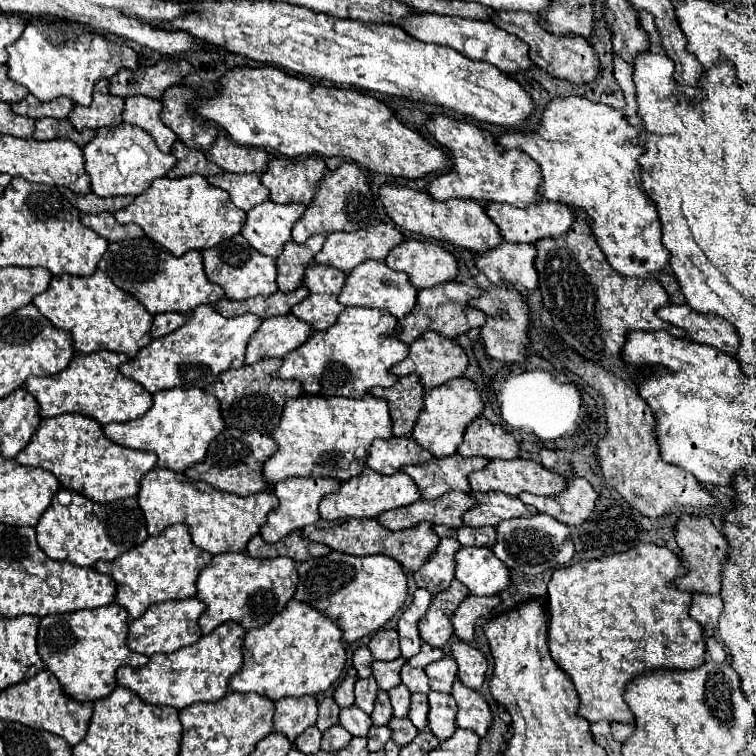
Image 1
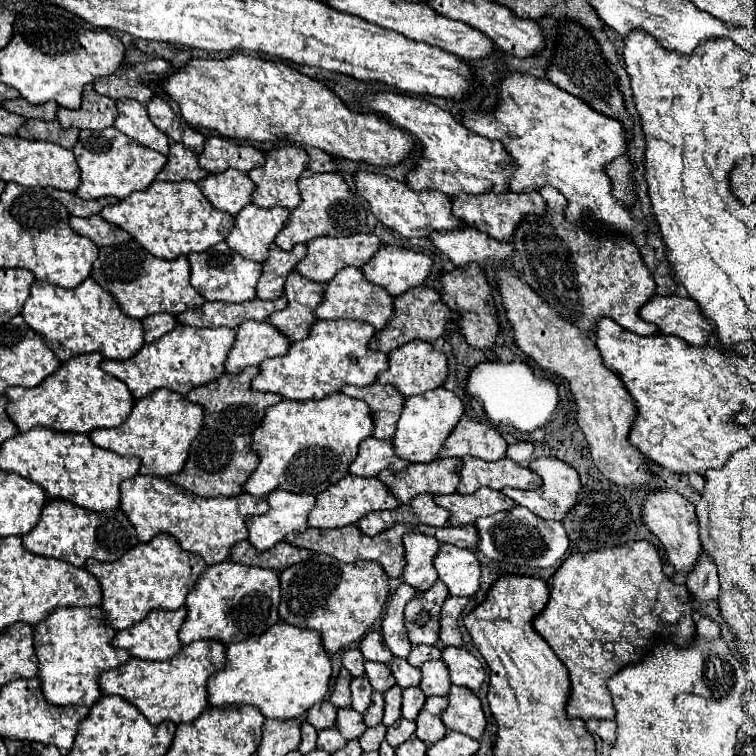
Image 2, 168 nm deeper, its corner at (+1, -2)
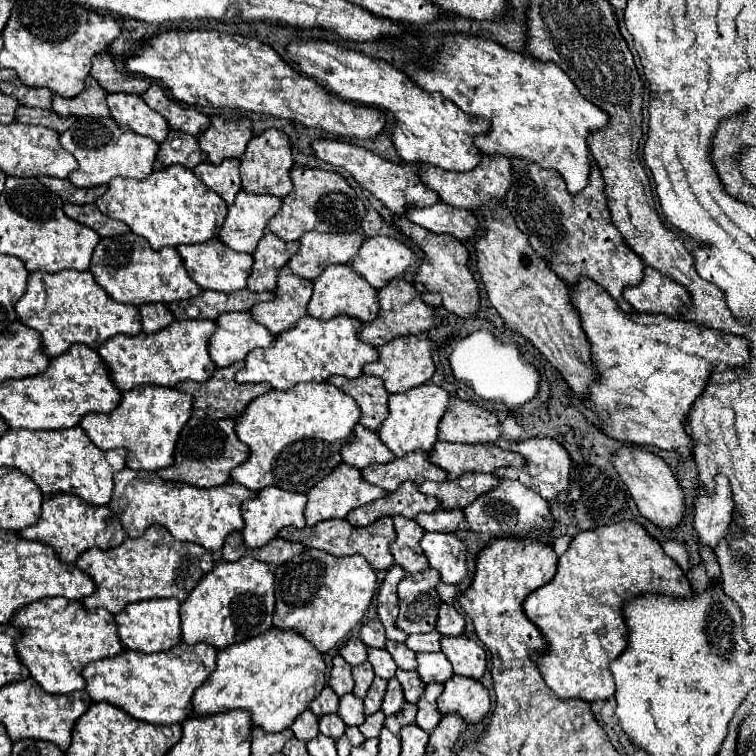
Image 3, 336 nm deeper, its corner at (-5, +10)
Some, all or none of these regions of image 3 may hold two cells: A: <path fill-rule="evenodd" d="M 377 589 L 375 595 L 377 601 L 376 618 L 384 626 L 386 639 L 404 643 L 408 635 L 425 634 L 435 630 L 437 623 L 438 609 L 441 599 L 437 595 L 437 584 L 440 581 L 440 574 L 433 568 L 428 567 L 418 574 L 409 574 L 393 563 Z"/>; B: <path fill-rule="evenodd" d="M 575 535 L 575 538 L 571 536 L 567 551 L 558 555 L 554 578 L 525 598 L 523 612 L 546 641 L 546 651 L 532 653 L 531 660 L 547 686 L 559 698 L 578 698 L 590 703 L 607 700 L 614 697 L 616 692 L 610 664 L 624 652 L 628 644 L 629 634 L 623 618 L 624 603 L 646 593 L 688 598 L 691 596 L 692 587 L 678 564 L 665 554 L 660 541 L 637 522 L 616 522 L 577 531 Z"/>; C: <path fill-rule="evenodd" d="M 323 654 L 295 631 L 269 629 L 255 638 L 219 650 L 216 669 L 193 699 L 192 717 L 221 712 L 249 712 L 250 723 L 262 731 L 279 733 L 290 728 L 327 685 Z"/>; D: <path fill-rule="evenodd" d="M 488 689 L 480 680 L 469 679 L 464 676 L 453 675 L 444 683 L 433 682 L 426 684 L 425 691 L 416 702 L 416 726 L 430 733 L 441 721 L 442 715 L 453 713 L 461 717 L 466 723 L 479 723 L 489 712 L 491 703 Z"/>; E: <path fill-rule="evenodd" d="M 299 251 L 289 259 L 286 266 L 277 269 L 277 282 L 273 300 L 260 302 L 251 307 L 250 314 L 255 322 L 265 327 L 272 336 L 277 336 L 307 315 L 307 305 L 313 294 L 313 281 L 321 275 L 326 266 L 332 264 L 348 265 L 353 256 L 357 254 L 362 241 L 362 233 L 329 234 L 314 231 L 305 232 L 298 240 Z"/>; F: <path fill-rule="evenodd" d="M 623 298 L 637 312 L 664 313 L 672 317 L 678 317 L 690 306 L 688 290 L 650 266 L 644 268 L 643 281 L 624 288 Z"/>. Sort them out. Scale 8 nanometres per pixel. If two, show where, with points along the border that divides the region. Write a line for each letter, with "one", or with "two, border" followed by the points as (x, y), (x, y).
A: two, border (406, 574), (397, 585), (397, 614), (394, 623), (399, 629), (408, 634)
B: one
C: one
D: two, border (444, 683), (442, 691), (436, 700), (436, 709), (441, 715)
E: two, border (286, 265), (293, 274), (312, 281)
F: one

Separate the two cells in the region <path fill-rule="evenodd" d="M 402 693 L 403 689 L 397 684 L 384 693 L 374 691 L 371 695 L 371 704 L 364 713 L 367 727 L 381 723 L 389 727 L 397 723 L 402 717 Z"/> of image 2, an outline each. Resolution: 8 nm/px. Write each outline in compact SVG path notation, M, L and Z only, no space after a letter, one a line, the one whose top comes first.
M397 684L384 692L385 708L382 723L385 726L392 726L402 717L402 693L403 689Z
M374 691L371 695L371 704L364 713L364 722L367 727L374 727L382 723L384 708L384 693Z

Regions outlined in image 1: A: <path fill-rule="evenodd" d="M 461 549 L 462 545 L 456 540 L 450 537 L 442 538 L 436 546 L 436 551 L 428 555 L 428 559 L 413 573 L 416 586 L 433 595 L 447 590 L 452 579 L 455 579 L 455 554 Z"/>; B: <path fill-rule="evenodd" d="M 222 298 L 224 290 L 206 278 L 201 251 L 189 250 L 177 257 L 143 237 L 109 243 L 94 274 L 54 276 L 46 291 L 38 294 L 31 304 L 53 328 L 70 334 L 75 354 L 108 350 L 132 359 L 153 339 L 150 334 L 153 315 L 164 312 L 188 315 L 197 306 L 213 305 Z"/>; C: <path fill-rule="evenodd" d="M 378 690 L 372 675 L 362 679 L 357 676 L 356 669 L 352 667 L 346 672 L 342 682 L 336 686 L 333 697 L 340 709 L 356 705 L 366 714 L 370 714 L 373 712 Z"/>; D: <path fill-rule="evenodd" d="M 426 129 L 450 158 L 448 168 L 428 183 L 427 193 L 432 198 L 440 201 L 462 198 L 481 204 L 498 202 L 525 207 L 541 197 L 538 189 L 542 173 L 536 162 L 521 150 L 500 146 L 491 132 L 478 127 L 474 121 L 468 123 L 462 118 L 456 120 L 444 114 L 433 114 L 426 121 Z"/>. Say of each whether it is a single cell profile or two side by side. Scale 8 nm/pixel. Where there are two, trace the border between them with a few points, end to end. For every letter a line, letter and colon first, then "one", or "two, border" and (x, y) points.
A: one
B: two, border (97, 269), (100, 269), (118, 287), (130, 293), (153, 314)
C: two, border (359, 677), (355, 681), (353, 688), (355, 704)
D: one

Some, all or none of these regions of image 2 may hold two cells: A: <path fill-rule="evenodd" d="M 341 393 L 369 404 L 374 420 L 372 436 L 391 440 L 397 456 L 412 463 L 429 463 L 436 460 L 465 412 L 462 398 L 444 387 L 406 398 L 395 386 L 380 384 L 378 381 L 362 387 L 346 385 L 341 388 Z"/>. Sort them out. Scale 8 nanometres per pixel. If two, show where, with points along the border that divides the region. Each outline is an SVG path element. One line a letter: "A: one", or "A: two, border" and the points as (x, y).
A: two, border (406, 398), (398, 419), (391, 440)

